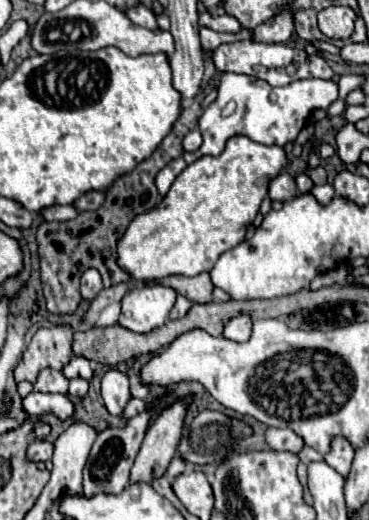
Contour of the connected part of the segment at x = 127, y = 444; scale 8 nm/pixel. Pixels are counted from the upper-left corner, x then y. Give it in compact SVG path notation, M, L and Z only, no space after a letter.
M154 404L152 408L146 408L142 414L138 414L136 418L128 420L126 428L106 428L104 432L98 434L88 462L84 466L84 494L86 498L92 498L94 494L106 492L106 494L120 494L126 486L128 486L128 478L130 478L130 468L134 464L134 458L142 446L146 428L152 420L152 416L158 412L158 404Z

